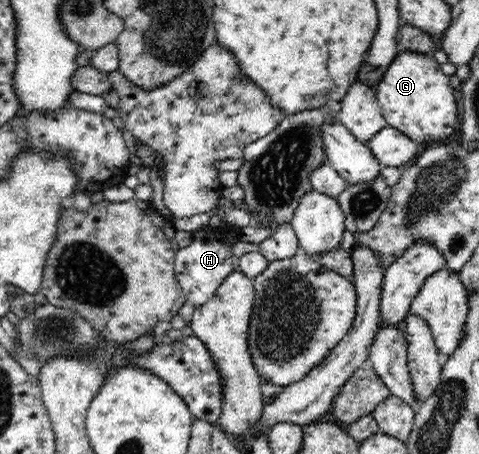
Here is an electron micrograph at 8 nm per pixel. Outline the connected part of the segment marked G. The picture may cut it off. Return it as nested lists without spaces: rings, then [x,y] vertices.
[[[400,51],[386,68],[376,90],[377,103],[387,124],[406,133],[412,140],[436,142],[448,138],[458,123],[458,104],[454,88],[433,53]]]

